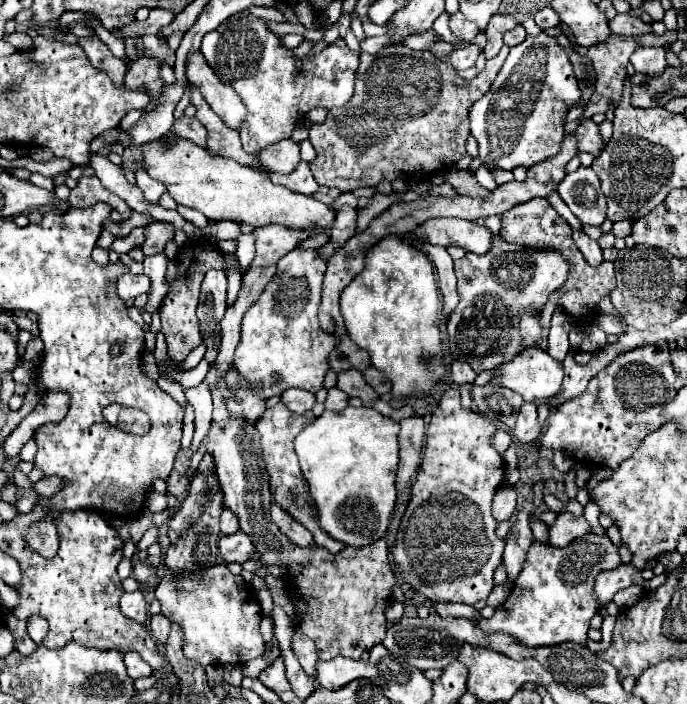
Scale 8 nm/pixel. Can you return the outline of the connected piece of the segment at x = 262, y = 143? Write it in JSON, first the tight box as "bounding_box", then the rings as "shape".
{"bounding_box":[200,12,358,154],"shape":[[[238,12],[224,20],[220,28],[206,34],[200,50],[216,76],[234,86],[248,108],[240,128],[242,146],[248,154],[290,138],[292,128],[308,110],[316,106],[326,110],[342,106],[354,94],[358,54],[350,52],[342,38],[312,58],[296,60],[290,56],[288,48],[278,42],[278,36],[266,30],[258,18],[248,12]]]}

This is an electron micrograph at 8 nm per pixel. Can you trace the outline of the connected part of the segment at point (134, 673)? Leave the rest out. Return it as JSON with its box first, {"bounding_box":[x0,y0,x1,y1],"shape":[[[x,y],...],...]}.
{"bounding_box":[124,650,152,680],"shape":[[[128,650],[124,654],[124,664],[128,668],[128,676],[134,678],[134,680],[140,678],[140,676],[150,676],[152,674],[152,668],[136,652],[132,652],[132,650]]]}

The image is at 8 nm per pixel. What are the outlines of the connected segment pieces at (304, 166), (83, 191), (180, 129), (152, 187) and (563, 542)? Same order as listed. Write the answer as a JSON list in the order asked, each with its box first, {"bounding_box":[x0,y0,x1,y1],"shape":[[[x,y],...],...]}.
[{"bounding_box":[270,160,318,196],"shape":[[[304,160],[296,166],[294,172],[290,172],[290,174],[270,174],[270,180],[274,184],[282,184],[282,186],[294,190],[294,192],[308,194],[308,196],[312,196],[318,190],[318,184],[312,178],[308,162],[304,162]]]},{"bounding_box":[68,176,130,220],"shape":[[[82,176],[78,178],[78,184],[72,188],[70,192],[70,198],[68,198],[68,203],[73,208],[88,208],[88,206],[93,206],[96,202],[108,202],[112,204],[124,220],[130,218],[130,208],[124,200],[120,200],[116,194],[108,192],[100,180],[96,180],[96,176]]]},{"bounding_box":[174,116,206,148],"shape":[[[182,116],[182,118],[178,118],[178,120],[174,122],[174,126],[176,126],[174,130],[176,130],[176,134],[178,134],[180,138],[192,140],[194,144],[206,148],[206,128],[204,128],[196,118],[186,118],[186,116]]]},{"bounding_box":[136,172,166,204],"shape":[[[136,172],[136,184],[138,188],[144,192],[144,198],[150,202],[150,204],[158,204],[160,196],[166,192],[164,184],[160,184],[158,180],[152,180],[146,172]]]},{"bounding_box":[548,512,592,548],"shape":[[[562,512],[558,516],[558,520],[556,520],[556,524],[550,526],[548,530],[550,530],[550,544],[558,546],[558,548],[564,548],[572,540],[576,540],[576,538],[580,538],[584,534],[590,534],[592,526],[588,524],[588,520],[584,516],[576,518],[570,512]]]}]

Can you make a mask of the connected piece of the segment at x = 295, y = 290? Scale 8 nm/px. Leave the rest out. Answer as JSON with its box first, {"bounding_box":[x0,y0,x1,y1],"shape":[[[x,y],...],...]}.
{"bounding_box":[234,248,338,396],"shape":[[[296,248],[276,262],[272,286],[266,286],[258,302],[248,308],[242,320],[242,338],[234,354],[234,364],[248,382],[262,382],[264,396],[282,394],[286,388],[316,392],[322,388],[328,354],[336,348],[338,336],[324,332],[318,320],[320,288],[326,262],[314,250]]]}

